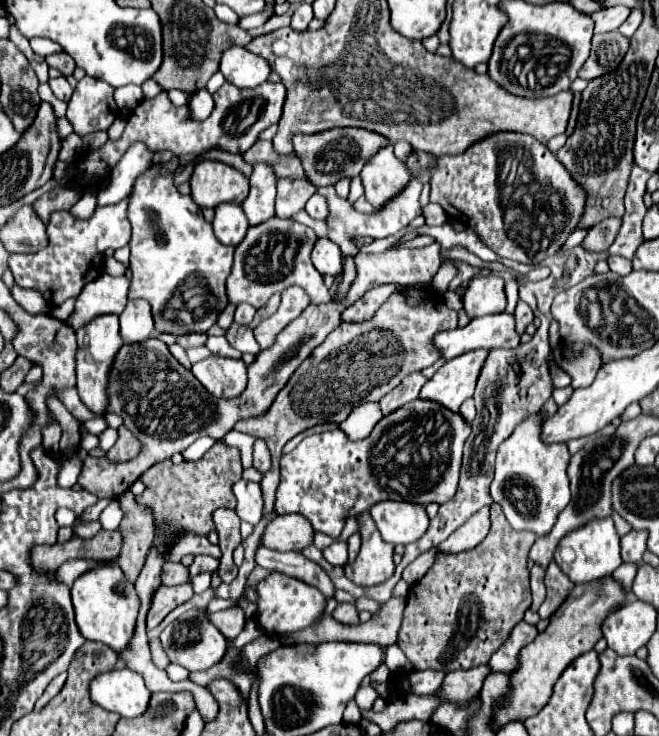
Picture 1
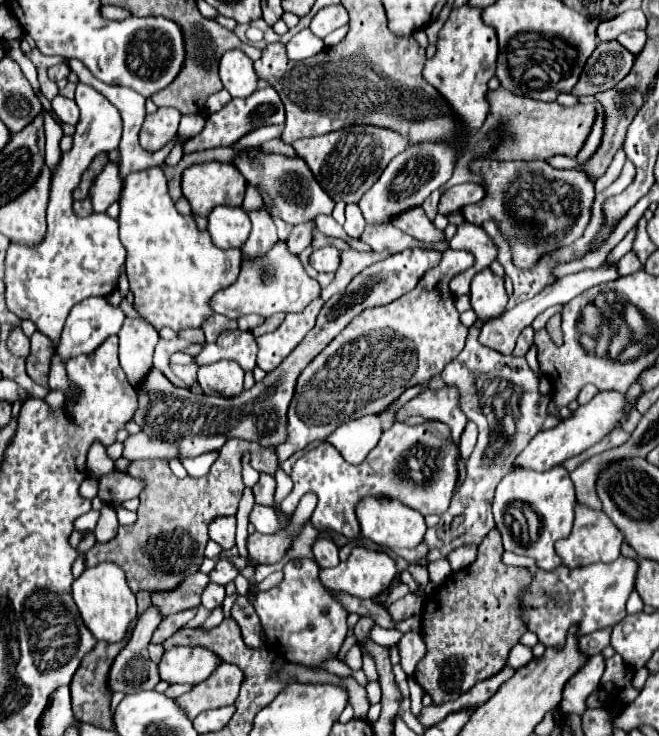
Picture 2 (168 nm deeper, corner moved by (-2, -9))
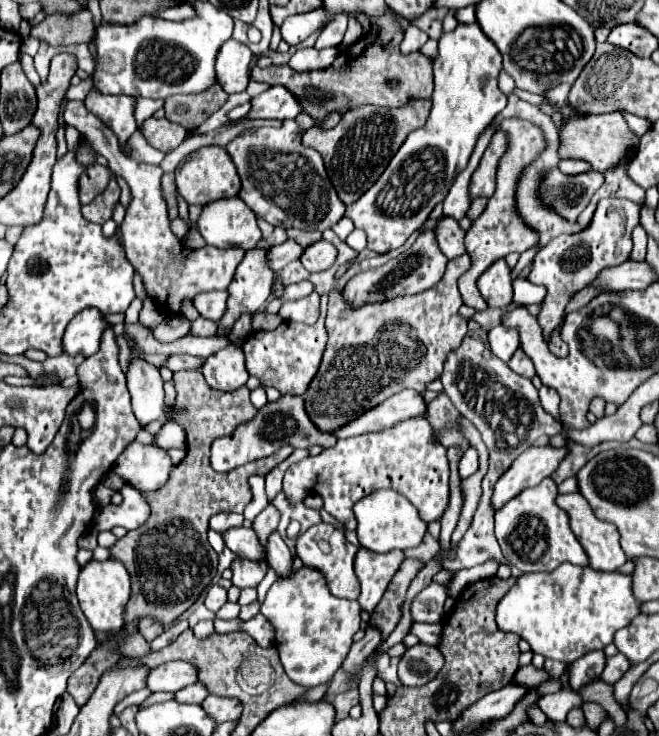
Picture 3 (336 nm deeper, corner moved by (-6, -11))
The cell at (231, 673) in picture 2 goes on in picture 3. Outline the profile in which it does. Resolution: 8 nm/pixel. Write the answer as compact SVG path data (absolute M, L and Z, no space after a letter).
M194 683L194 685L188 685L184 689L180 689L176 693L176 701L178 703L202 703L206 697L210 695L208 687L204 683Z

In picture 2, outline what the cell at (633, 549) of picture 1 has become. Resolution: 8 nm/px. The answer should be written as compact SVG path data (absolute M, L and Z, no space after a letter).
M618 557L610 565L592 563L584 569L568 569L566 565L554 571L538 569L528 589L520 593L520 619L526 629L538 635L544 647L562 649L568 637L568 629L576 625L576 635L588 635L604 627L614 627L626 617L626 601L634 591L634 577L638 561Z

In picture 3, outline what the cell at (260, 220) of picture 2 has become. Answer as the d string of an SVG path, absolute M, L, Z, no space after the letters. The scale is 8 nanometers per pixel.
M248 249L228 287L228 311L218 323L218 335L228 335L238 315L254 313L266 307L272 289L272 279L274 271L268 267L268 249Z

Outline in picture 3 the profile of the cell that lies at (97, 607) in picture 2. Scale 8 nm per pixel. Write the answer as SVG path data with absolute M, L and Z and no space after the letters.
M106 559L102 563L90 561L88 565L82 567L78 577L78 601L80 609L84 611L88 623L96 633L114 633L126 625L124 611L128 599L130 599L130 575L120 561L116 559Z

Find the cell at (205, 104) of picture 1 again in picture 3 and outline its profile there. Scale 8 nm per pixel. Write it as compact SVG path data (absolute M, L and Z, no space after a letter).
M134 97L134 119L138 125L138 131L142 131L142 123L154 115L156 109L162 107L162 101L154 101L154 99L146 99L146 97Z

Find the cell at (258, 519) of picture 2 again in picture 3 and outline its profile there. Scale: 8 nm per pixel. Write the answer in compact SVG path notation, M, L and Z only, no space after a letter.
M274 531L268 537L266 543L266 551L268 551L268 565L272 569L276 569L276 573L280 577L288 577L290 575L290 567L292 567L292 555L284 543L284 539L280 537L278 531Z

